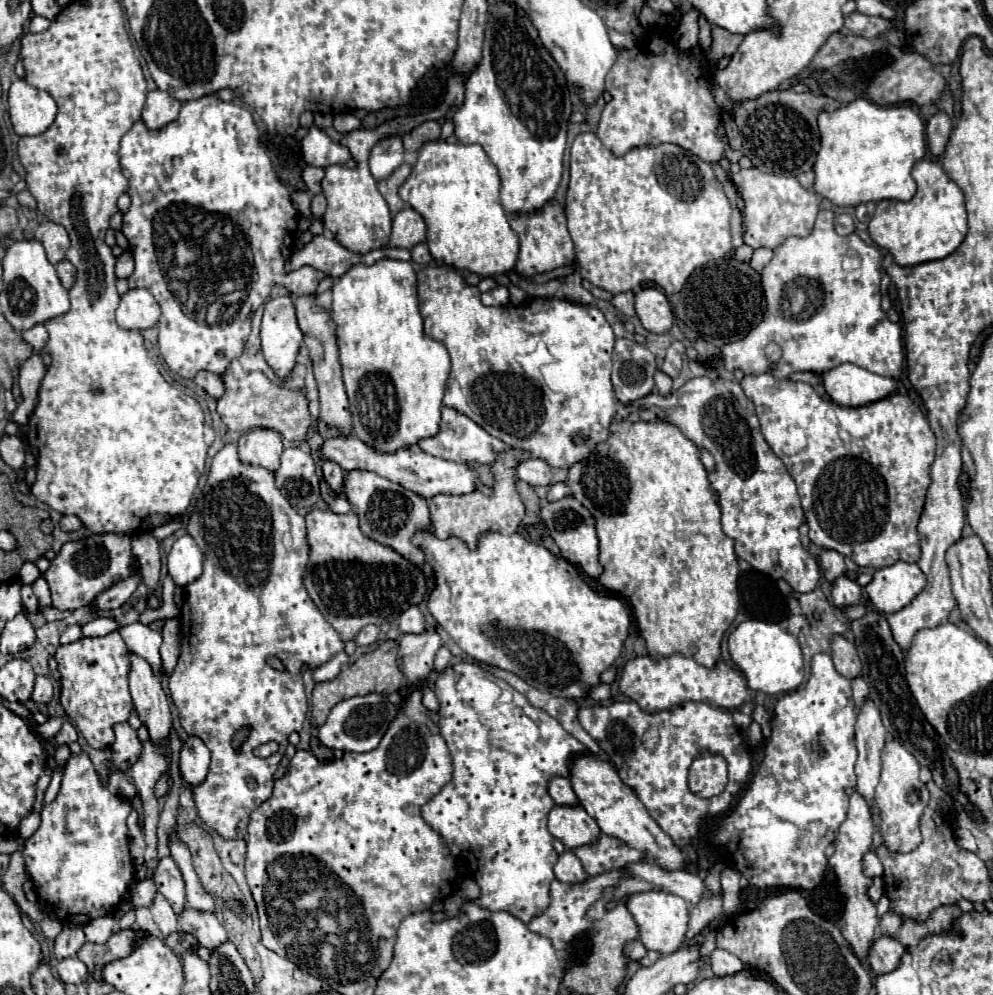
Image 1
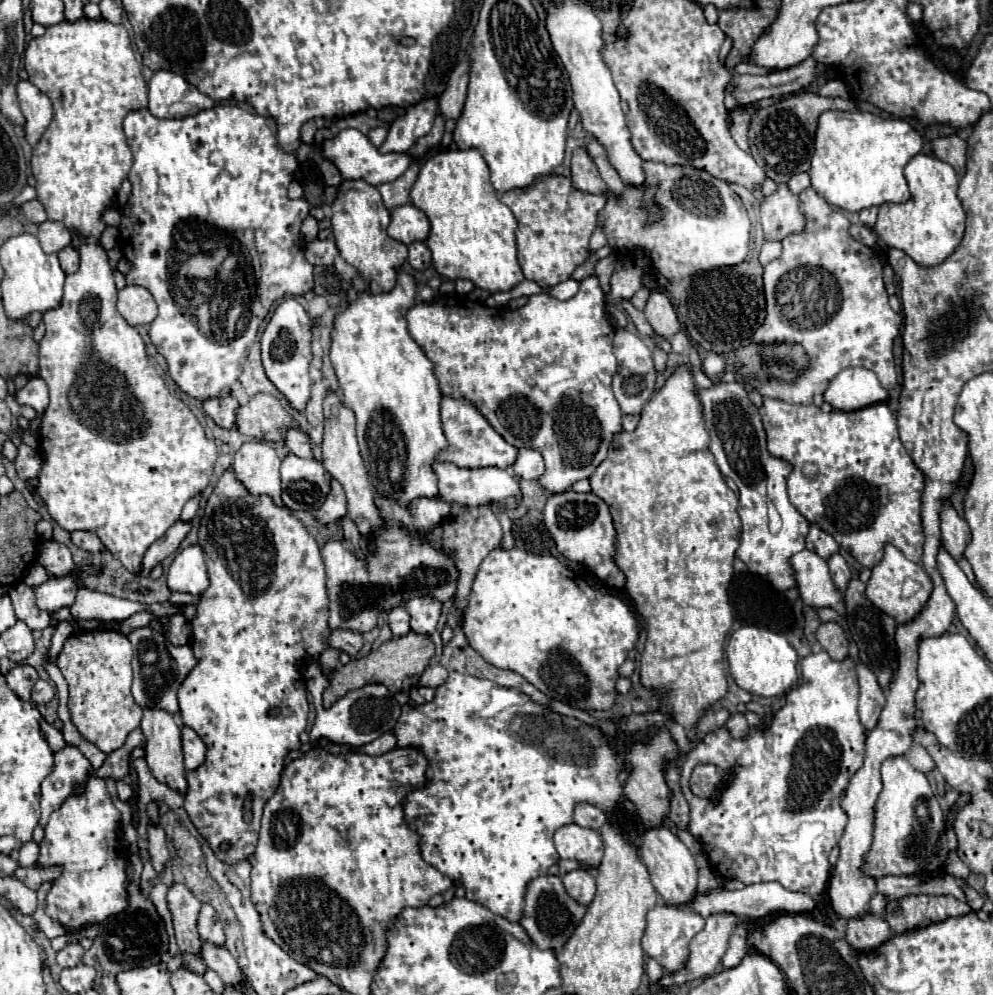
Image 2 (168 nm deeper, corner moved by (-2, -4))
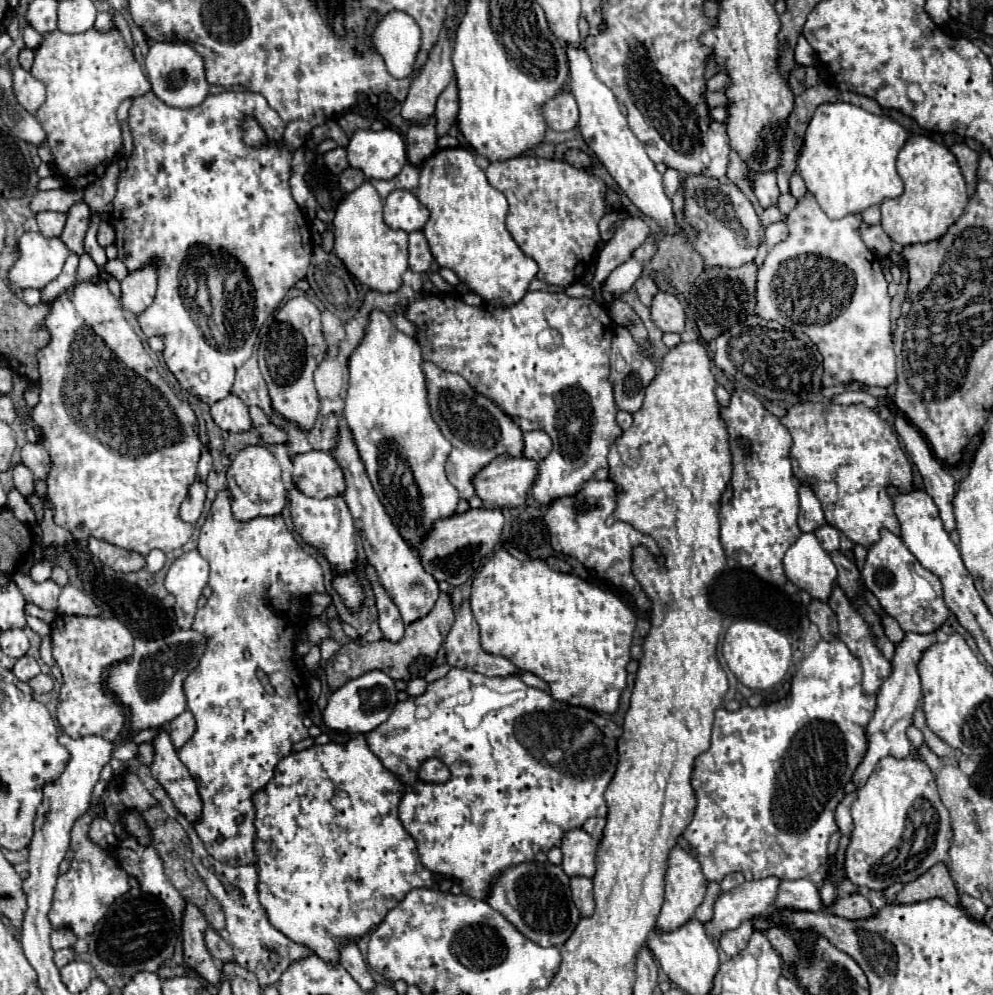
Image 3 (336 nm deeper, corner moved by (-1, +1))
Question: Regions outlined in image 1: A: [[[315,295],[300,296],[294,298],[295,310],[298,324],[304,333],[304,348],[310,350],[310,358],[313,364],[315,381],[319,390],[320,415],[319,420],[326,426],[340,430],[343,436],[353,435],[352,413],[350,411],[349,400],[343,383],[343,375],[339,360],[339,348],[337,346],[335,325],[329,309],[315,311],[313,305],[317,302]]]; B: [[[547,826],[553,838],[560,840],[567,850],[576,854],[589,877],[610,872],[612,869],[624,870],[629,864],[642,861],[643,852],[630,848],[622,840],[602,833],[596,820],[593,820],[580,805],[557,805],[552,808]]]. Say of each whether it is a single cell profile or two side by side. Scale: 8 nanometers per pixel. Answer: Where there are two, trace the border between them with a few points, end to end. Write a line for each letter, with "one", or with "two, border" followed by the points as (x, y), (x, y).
A: one
B: two, border (603, 833), (593, 843), (577, 848), (574, 847), (571, 850)

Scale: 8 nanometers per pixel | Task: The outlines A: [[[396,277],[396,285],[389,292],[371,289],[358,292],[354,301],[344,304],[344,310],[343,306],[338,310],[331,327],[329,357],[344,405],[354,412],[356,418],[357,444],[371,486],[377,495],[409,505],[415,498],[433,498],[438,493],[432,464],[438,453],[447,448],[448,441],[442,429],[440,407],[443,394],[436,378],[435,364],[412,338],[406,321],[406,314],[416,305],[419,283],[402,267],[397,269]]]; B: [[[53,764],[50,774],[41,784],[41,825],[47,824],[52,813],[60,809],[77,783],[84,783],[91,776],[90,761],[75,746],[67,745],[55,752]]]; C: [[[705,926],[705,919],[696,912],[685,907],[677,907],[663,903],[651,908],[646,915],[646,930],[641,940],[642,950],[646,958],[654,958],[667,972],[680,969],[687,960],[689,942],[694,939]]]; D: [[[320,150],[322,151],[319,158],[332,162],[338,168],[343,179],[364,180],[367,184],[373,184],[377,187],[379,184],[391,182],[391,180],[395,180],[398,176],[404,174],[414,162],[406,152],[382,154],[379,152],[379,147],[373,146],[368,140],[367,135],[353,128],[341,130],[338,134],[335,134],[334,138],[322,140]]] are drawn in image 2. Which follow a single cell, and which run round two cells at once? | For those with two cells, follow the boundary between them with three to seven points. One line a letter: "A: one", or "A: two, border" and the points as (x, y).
A: one
B: one
C: one
D: one

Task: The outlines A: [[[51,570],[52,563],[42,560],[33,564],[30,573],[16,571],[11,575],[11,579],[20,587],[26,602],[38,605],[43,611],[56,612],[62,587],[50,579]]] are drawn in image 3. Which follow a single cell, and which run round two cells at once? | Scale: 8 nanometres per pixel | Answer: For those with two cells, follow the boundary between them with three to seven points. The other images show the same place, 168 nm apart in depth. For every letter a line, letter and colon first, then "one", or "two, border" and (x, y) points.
A: two, border (28, 573), (36, 582), (47, 580), (49, 577)

